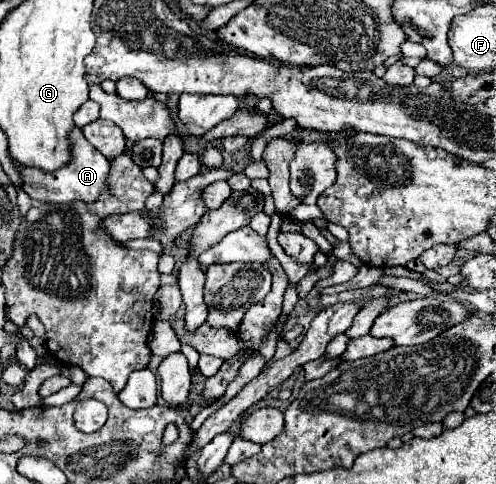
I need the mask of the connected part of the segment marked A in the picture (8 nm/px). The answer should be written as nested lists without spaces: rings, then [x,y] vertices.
[[[80,128],[72,132],[72,162],[56,170],[54,174],[46,174],[36,168],[20,168],[16,164],[20,176],[22,176],[22,188],[30,194],[32,200],[38,202],[96,202],[100,194],[108,188],[108,174],[110,174],[110,162],[92,146],[86,142]]]

